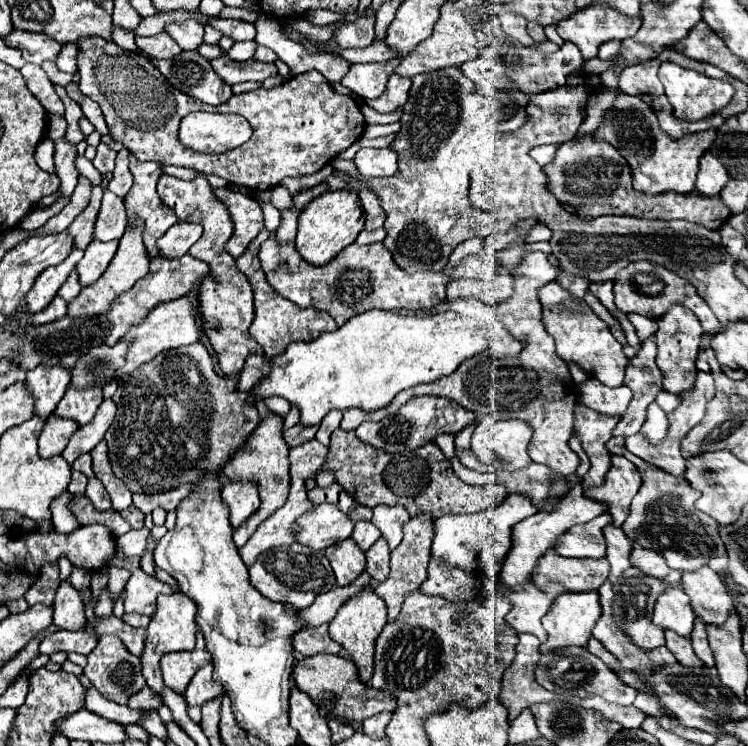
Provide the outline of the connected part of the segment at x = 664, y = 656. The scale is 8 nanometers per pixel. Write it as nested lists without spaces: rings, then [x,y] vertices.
[[[606,582],[600,590],[600,602],[602,602],[602,618],[596,622],[592,636],[602,642],[602,646],[612,652],[616,658],[622,660],[624,668],[630,668],[630,664],[646,664],[646,666],[656,666],[656,664],[670,664],[676,662],[672,652],[666,646],[658,646],[658,650],[638,650],[634,642],[630,642],[630,636],[624,634],[624,630],[614,622],[614,612],[612,612],[612,586]]]

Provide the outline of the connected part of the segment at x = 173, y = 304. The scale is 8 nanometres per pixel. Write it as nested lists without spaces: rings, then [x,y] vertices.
[[[182,296],[178,300],[170,300],[164,304],[158,304],[142,324],[134,326],[128,330],[124,336],[126,340],[132,342],[128,354],[126,354],[126,366],[118,370],[118,378],[124,374],[130,374],[136,370],[140,364],[150,362],[156,358],[160,352],[170,350],[170,348],[182,348],[186,344],[194,344],[200,340],[200,326],[198,326],[198,300],[192,296]]]

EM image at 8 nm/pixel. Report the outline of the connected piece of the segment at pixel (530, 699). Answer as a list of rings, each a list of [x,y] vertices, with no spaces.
[[[519,633],[516,646],[516,658],[510,668],[506,668],[502,678],[502,694],[500,700],[508,710],[508,718],[514,720],[524,708],[538,702],[564,700],[562,696],[544,690],[536,678],[534,670],[540,660],[540,641],[532,634]]]

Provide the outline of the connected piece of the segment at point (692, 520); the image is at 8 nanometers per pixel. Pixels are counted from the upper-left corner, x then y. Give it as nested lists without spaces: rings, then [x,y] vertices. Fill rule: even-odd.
[[[610,438],[606,442],[606,448],[610,454],[620,454],[628,458],[642,476],[642,486],[632,500],[630,514],[626,522],[622,524],[622,530],[630,540],[642,542],[644,548],[652,548],[658,554],[662,554],[670,568],[674,570],[698,570],[702,568],[710,558],[722,556],[724,544],[718,536],[718,522],[714,522],[708,514],[702,514],[696,510],[694,502],[698,500],[698,490],[692,490],[684,476],[672,476],[664,470],[658,470],[656,466],[650,466],[648,462],[642,462],[638,456],[628,452],[622,444],[622,438]]]

